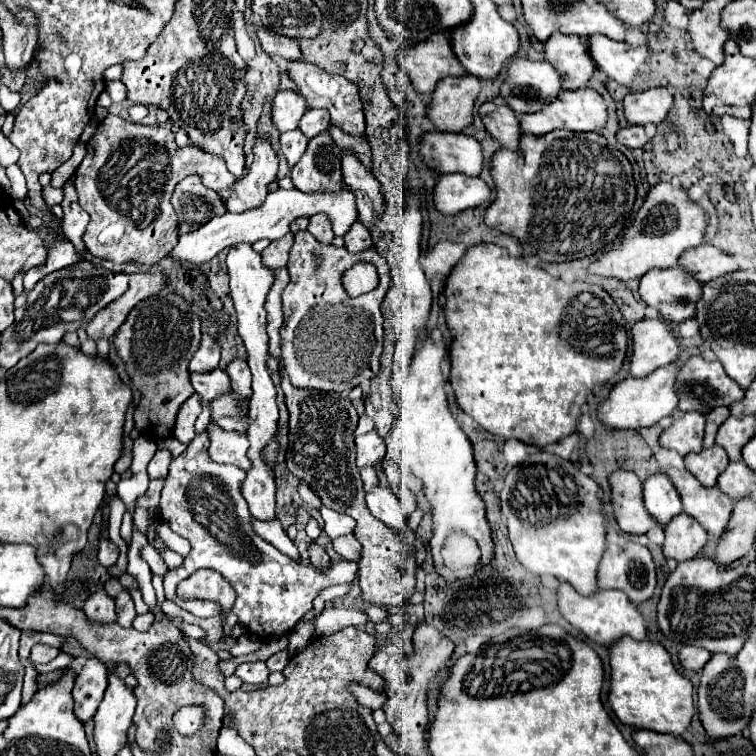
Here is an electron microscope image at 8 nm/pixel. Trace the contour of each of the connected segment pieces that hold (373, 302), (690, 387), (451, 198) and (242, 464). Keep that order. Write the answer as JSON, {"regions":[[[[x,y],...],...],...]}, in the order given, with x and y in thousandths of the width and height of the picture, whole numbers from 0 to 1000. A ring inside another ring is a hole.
{"regions":[[[[407,306],[392,308],[389,316],[392,319],[381,343],[384,374],[373,385],[376,430],[370,443],[376,488],[392,512],[447,520],[463,517],[479,504],[492,501],[503,485],[500,480],[508,462],[503,401],[516,380],[513,348],[495,327],[484,329],[481,335],[460,335],[455,327],[418,319],[418,313],[413,313]],[[415,337],[423,337],[423,351],[415,348]],[[471,345],[487,345],[497,351],[503,374],[495,385],[466,396],[455,385],[450,364]]],[[[915,472],[913,478],[907,478],[899,488],[897,488],[897,499],[894,499],[894,512],[897,512],[897,541],[902,546],[907,544],[926,544],[926,546],[937,546],[950,536],[960,536],[966,538],[968,533],[984,528],[984,517],[979,515],[979,509],[966,501],[958,491],[958,485],[952,483],[952,478],[934,478],[929,472]]],[[[611,229],[582,231],[574,247],[577,276],[587,284],[606,284],[648,263],[651,253],[635,234],[619,234]]],[[[288,562],[278,565],[278,591],[275,599],[286,612],[307,612],[323,623],[328,623],[328,578],[317,573],[304,573],[291,567]]]]}

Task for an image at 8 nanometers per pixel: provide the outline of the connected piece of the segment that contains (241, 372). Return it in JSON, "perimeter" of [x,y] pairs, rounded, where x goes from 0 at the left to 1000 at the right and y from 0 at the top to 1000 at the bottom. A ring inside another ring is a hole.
{"perimeter":[[[320,472],[307,475],[307,480],[299,485],[304,504],[307,504],[307,520],[317,522],[317,525],[331,525],[333,515],[331,515],[331,493],[328,493],[328,478]]]}

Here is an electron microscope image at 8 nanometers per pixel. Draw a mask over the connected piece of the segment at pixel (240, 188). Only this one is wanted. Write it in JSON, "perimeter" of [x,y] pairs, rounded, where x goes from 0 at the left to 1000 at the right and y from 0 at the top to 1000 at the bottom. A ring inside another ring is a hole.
{"perimeter":[[[341,181],[336,192],[336,216],[331,218],[323,237],[317,237],[302,258],[299,276],[320,282],[349,269],[354,258],[354,245],[365,239],[368,205],[354,181]]]}

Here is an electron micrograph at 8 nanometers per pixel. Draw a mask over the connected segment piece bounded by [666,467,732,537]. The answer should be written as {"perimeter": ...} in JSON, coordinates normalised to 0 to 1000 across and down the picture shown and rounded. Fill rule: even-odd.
{"perimeter":[[[884,618],[881,626],[902,657],[905,679],[926,689],[926,694],[931,694],[931,700],[944,710],[955,710],[968,684],[968,660],[950,644],[937,647],[926,642],[926,636],[907,620]]]}

